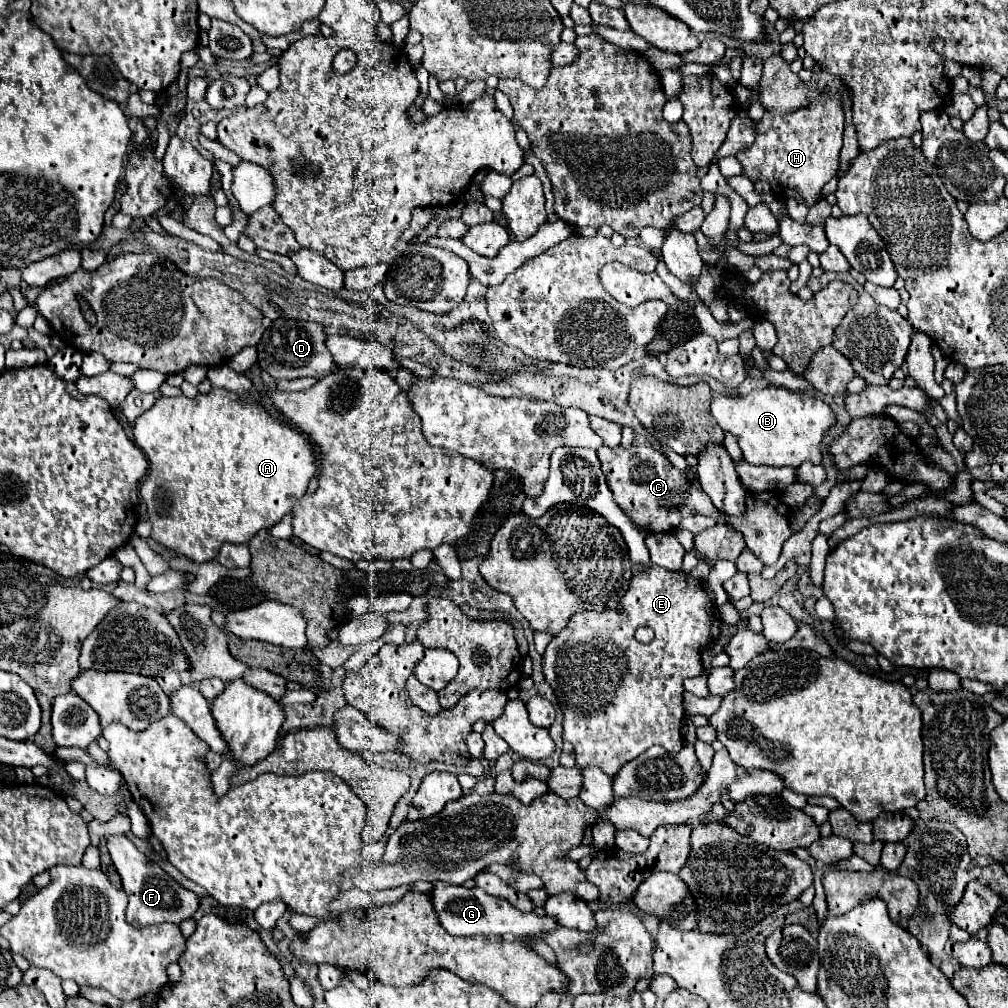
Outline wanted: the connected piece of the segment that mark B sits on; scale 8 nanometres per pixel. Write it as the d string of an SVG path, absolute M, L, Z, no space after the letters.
M765 387L751 391L743 397L713 395L711 415L731 433L749 465L771 465L771 467L799 467L803 461L821 463L819 443L823 433L835 423L835 415L821 399L799 395L783 387Z

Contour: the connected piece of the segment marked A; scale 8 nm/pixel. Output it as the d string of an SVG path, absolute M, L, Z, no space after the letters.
M213 387L209 395L197 395L195 399L189 399L185 395L157 399L157 403L135 421L133 435L135 435L137 447L145 453L145 457L149 461L149 469L147 469L147 475L143 481L143 491L139 491L139 495L143 497L145 505L147 505L147 513L149 513L149 521L151 521L151 539L155 543L163 545L165 549L175 551L177 555L185 555L189 561L195 561L195 563L213 561L223 543L237 543L237 545L249 543L249 539L257 531L271 529L273 525L277 525L291 511L293 499L299 499L305 495L305 489L309 485L309 479L315 475L315 465L317 465L317 457L313 453L309 439L305 439L305 435L297 433L289 423L273 419L263 407L255 407L253 403L241 403L235 395L231 395L229 391L219 389L219 387Z

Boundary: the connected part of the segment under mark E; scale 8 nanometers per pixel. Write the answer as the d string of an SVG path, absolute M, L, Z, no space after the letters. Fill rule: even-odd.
M661 567L637 573L631 579L621 603L621 611L607 609L603 613L575 613L567 629L553 637L543 653L545 681L553 687L563 711L563 739L575 747L579 767L599 767L609 777L615 777L625 763L645 753L653 745L663 745L671 753L683 749L683 737L679 733L685 715L681 697L683 681L687 677L701 675L701 649L721 633L715 603L691 575ZM639 625L647 625L655 631L655 639L651 643L639 645L639 641L635 641L633 633Z

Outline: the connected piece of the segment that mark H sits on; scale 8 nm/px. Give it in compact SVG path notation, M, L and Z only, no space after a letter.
M815 95L811 99L813 103L809 107L803 107L795 113L765 113L765 117L755 123L757 127L757 139L747 149L737 153L737 159L743 165L743 171L749 179L767 179L771 183L771 191L779 199L795 197L799 203L805 203L811 207L819 201L823 185L837 173L839 169L839 151L841 151L841 137L843 137L843 109L841 109L841 97L839 95Z

